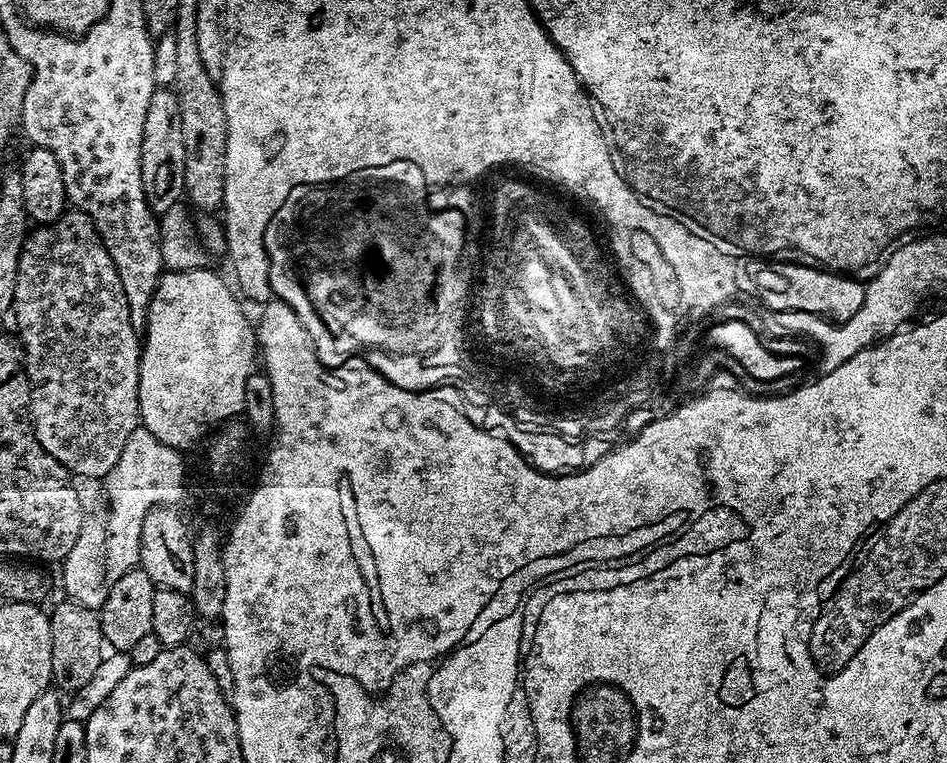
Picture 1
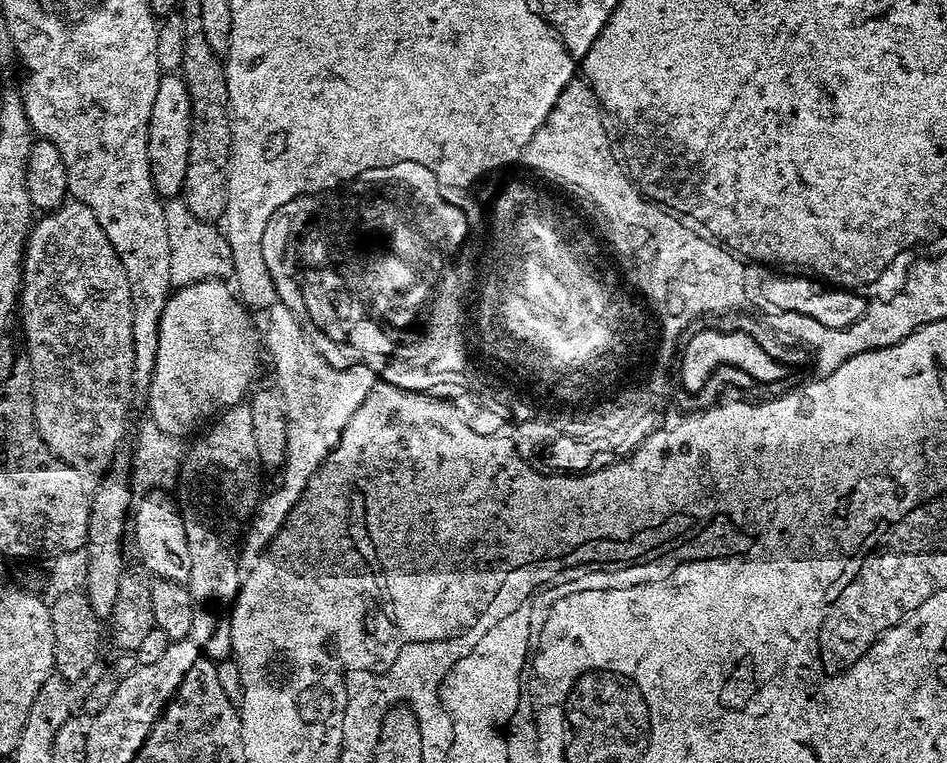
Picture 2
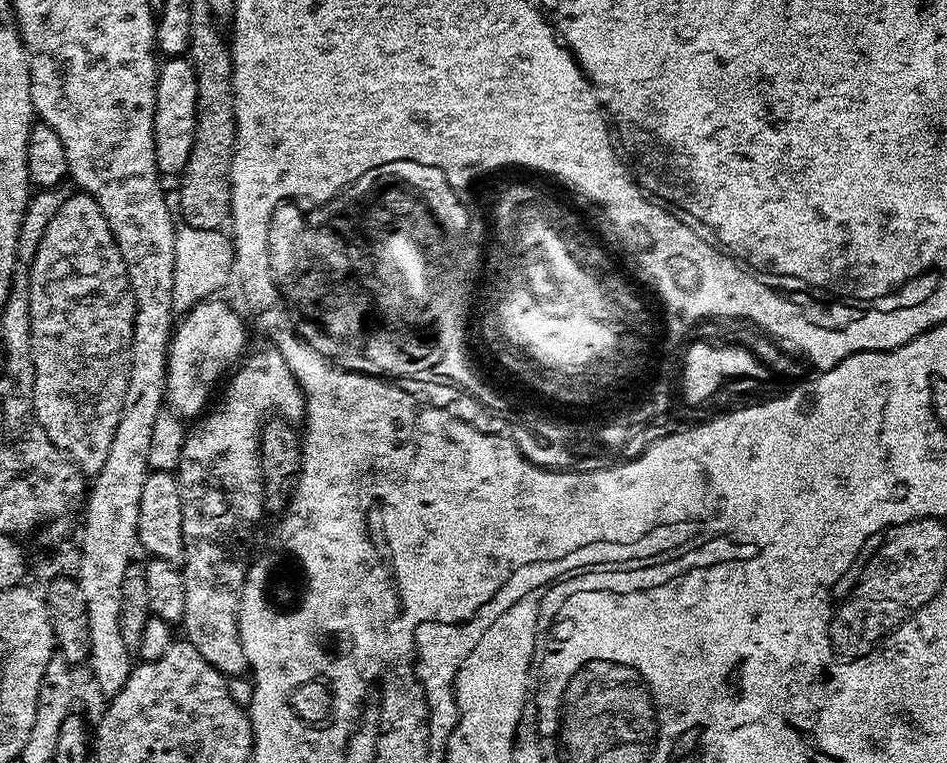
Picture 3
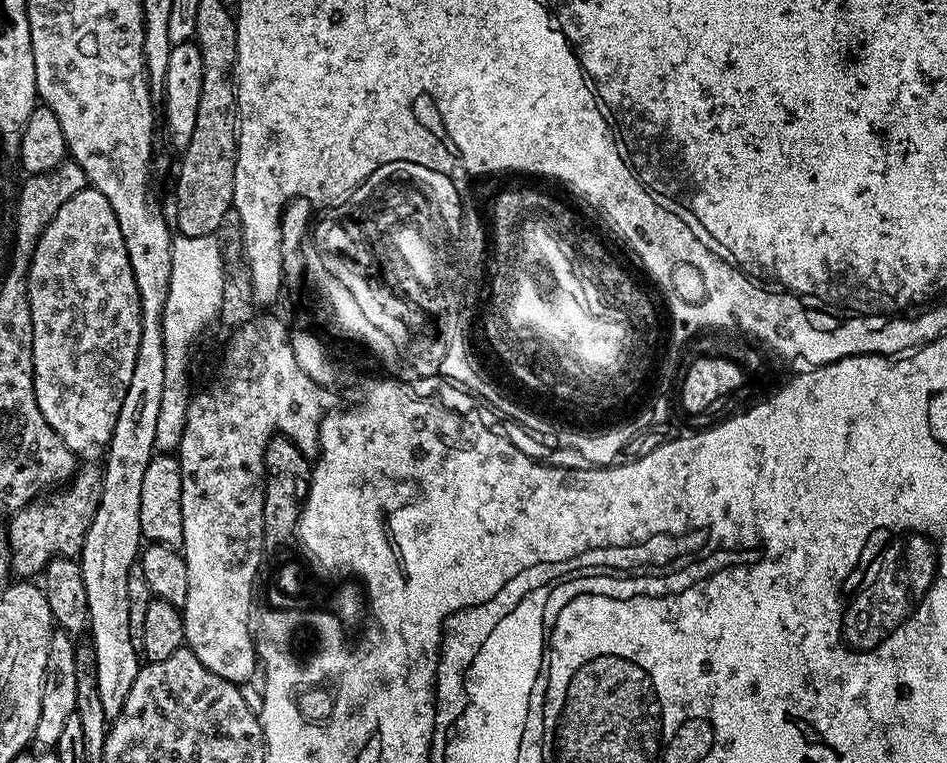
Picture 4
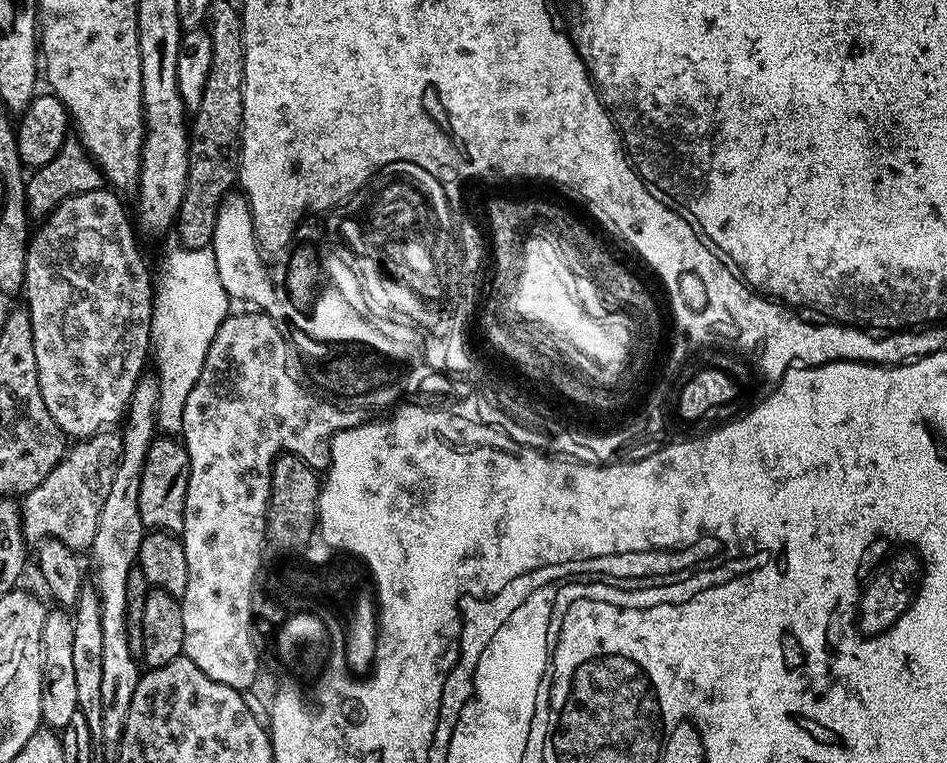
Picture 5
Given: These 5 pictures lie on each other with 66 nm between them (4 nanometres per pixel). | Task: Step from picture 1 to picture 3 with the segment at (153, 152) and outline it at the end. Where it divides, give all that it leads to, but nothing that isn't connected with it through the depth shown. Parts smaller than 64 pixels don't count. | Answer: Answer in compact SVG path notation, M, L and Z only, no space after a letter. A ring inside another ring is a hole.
M187 55L167 57L159 65L156 74L156 105L154 106L156 165L165 177L179 177L190 158L190 150L194 146L196 133L197 106L198 78L191 59Z

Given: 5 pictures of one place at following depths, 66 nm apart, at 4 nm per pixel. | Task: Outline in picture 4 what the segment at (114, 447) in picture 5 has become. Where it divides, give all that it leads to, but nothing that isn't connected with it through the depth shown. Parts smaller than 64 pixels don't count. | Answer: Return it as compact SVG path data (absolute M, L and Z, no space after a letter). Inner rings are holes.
M81 463L66 486L49 491L43 498L32 501L27 508L13 513L7 525L7 532L11 573L15 577L30 580L41 575L45 565L55 556L79 557L85 534L102 498L103 482L104 470L99 463Z

